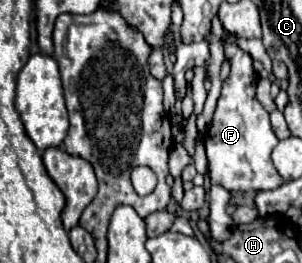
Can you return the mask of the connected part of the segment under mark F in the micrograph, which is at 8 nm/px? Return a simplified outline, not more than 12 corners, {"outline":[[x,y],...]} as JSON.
{"outline":[[225,45],[205,145],[227,191],[277,189],[279,143],[255,97],[253,59]]}

